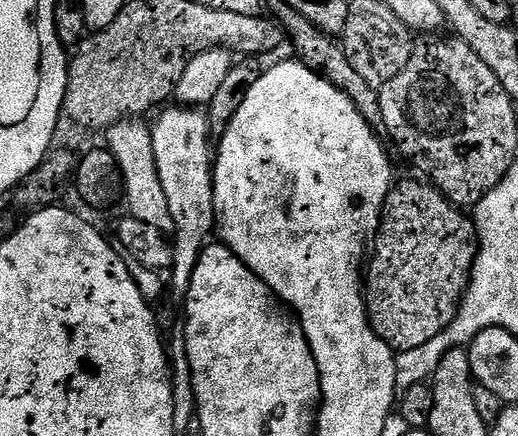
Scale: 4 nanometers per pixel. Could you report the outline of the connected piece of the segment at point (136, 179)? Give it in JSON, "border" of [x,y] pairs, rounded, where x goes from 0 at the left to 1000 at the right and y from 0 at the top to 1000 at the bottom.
{"border":[[[237,273],[207,298],[207,339],[224,358],[236,408],[236,443],[247,452],[245,486],[257,498],[274,502],[274,511],[290,511],[290,521],[305,521],[320,539],[334,532],[328,502],[328,475],[320,468],[320,438],[313,438],[313,411],[305,411],[305,374],[297,365],[297,328],[293,298],[270,273]]]}

